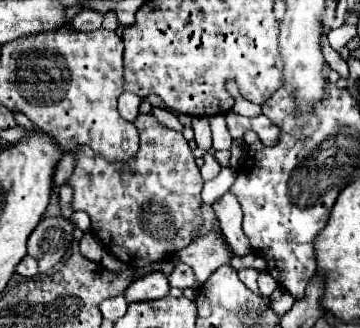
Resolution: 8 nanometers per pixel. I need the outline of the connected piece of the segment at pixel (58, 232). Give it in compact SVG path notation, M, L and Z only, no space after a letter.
M49 217L39 221L29 237L27 253L39 261L41 273L53 269L63 259L73 243L73 229L75 227L65 217Z

